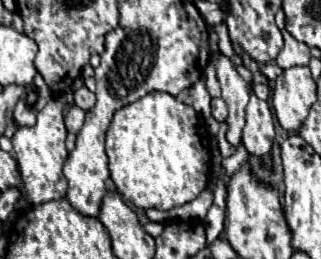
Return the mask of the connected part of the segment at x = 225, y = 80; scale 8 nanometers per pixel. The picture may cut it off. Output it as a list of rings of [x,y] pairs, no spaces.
[[[226,55],[218,57],[216,71],[218,71],[220,87],[222,87],[222,99],[228,103],[226,139],[232,145],[238,145],[240,135],[242,135],[242,125],[246,123],[244,121],[244,109],[246,109],[246,101],[248,101],[248,85],[240,77],[240,73],[236,71],[232,59],[228,59]]]

